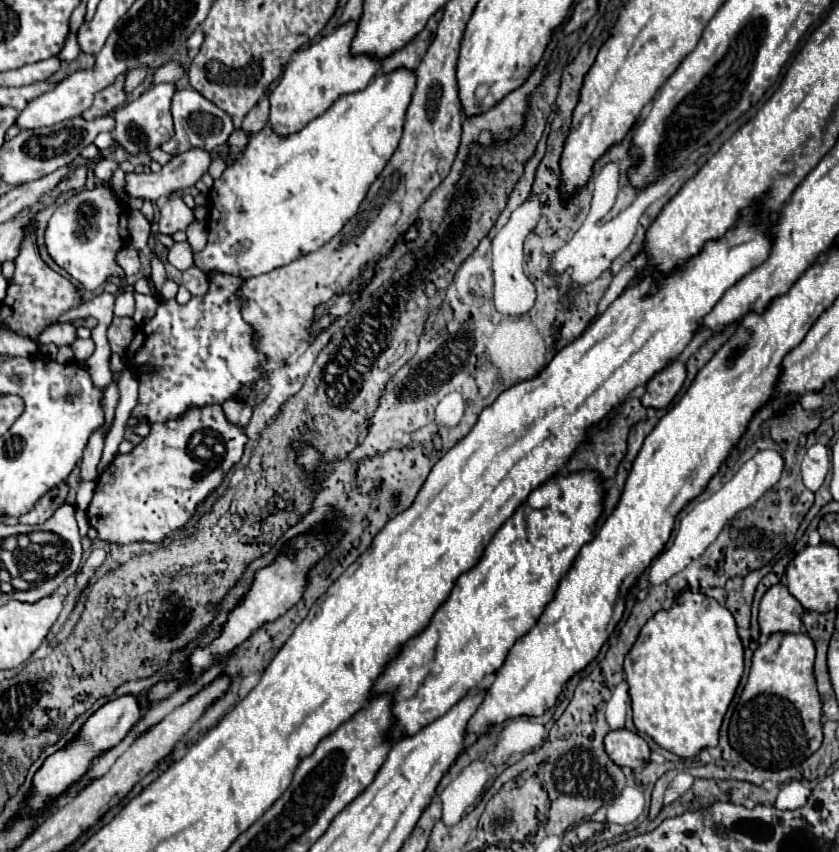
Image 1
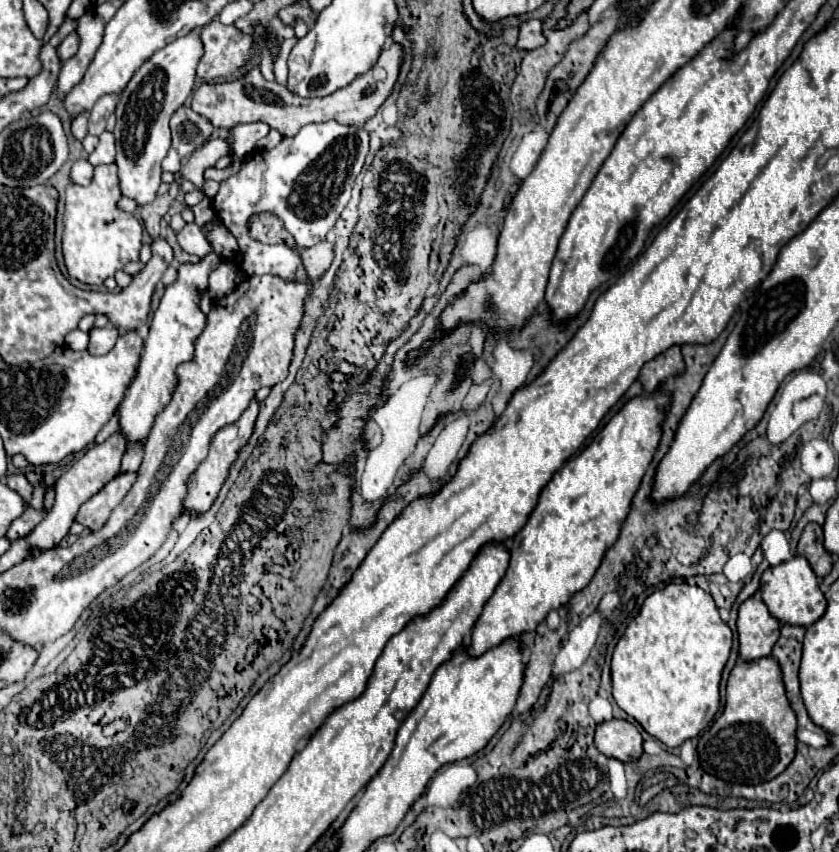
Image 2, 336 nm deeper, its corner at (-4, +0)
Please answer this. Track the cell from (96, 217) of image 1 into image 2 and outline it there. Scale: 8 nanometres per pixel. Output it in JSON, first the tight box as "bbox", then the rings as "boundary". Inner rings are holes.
{"bbox":[63,166,143,286],"boundary":[[[95,166],[89,186],[67,186],[65,204],[65,234],[63,234],[63,258],[71,278],[85,284],[101,286],[109,276],[121,270],[125,264],[139,260],[143,228],[133,214],[117,208],[121,198],[117,166]]]}

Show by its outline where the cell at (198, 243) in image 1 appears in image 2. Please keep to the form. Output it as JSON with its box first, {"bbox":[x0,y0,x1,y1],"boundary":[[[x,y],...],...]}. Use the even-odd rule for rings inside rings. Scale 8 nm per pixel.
{"bbox":[177,224,211,258],"boundary":[[[185,224],[179,232],[177,232],[177,242],[179,246],[189,252],[195,254],[199,258],[203,258],[203,254],[211,252],[211,246],[203,234],[203,230],[197,224]]]}

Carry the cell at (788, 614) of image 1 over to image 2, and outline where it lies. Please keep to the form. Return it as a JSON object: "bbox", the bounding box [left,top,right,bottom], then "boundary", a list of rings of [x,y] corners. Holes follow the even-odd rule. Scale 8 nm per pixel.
{"bbox":[737,596,779,662],"boundary":[[[759,596],[745,600],[737,612],[739,656],[747,662],[769,656],[779,638],[779,628],[779,620],[769,614]]]}

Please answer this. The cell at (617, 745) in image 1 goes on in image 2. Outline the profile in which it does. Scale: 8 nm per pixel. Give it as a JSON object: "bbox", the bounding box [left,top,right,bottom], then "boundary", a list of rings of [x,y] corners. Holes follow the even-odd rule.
{"bbox":[595,720,643,762],"boundary":[[[607,720],[595,728],[595,746],[609,758],[621,762],[637,762],[643,754],[643,738],[627,720]]]}

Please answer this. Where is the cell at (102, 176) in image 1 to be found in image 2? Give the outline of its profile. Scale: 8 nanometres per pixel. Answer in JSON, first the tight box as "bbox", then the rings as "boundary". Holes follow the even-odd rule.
{"bbox":[71,160,93,186],"boundary":[[[79,160],[71,168],[71,180],[81,186],[87,186],[87,182],[91,182],[91,174],[93,174],[93,166],[87,160]]]}

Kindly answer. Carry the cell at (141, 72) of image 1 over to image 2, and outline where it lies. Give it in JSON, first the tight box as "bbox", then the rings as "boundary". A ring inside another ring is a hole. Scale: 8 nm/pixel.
{"bbox":[71,112,87,140],"boundary":[[[83,112],[81,116],[77,116],[71,124],[71,134],[77,138],[77,140],[83,140],[85,134],[87,134],[87,112]]]}

